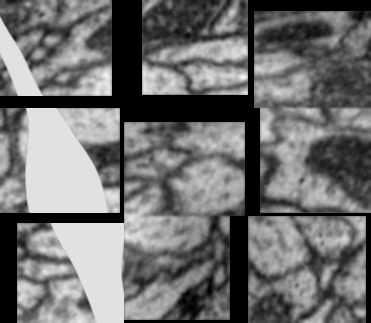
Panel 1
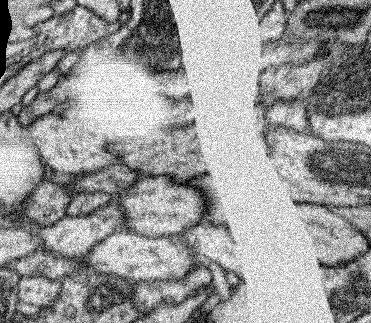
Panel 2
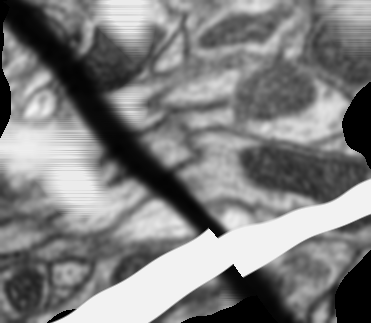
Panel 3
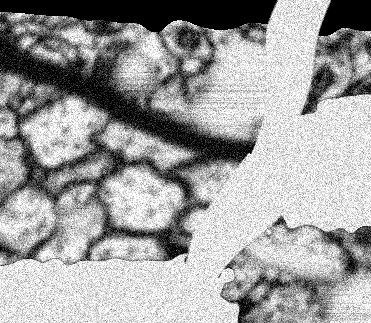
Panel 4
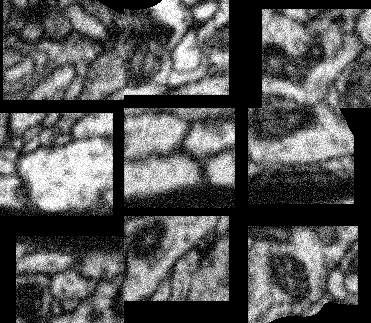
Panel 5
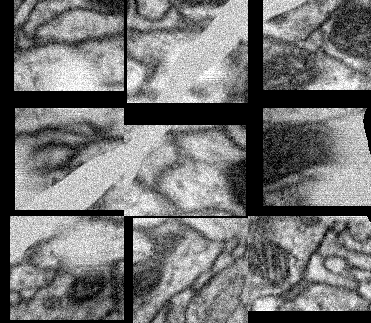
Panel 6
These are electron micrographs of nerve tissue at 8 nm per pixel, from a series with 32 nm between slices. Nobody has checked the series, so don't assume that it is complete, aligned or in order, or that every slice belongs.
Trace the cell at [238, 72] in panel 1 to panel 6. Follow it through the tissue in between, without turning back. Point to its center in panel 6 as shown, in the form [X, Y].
[106, 61]

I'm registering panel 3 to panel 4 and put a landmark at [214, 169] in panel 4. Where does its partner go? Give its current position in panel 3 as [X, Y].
[196, 168]

